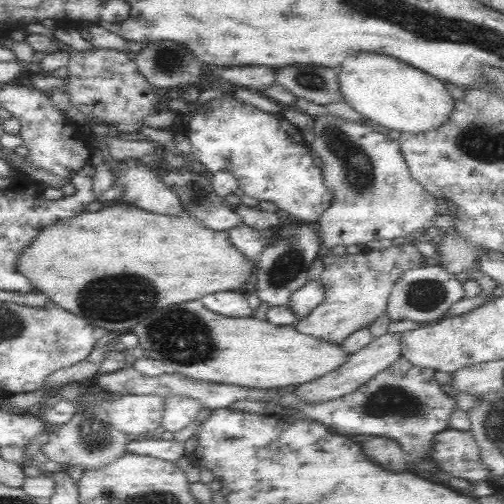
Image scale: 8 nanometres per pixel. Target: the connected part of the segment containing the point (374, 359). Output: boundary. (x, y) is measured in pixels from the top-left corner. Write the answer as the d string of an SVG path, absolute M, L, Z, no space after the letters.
M395 332L385 334L377 339L372 339L372 342L365 347L362 347L358 352L348 355L342 362L342 366L338 366L336 370L330 370L328 374L321 375L319 378L306 382L305 384L295 386L293 389L296 396L304 402L318 402L318 400L332 400L340 398L344 394L350 394L353 390L360 388L366 382L372 380L390 368L392 364L403 356L402 352L402 337L406 332Z

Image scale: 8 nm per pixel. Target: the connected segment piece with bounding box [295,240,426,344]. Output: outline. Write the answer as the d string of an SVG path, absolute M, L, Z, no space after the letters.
M405 240L381 250L364 249L360 253L334 254L321 250L318 259L324 263L319 281L324 285L322 302L299 323L295 329L302 334L334 344L340 344L347 336L368 327L387 312L390 293L407 270L424 268L425 257L418 251L416 242Z

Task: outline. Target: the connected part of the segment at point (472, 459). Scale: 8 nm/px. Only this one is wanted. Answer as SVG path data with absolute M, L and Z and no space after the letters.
M446 429L435 436L435 445L431 452L432 460L444 474L464 478L470 482L486 481L489 476L488 470L480 456L480 449L470 431Z

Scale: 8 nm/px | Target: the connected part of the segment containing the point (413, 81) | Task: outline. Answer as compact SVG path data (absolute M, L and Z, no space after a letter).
M358 52L346 56L346 60L340 66L338 72L338 88L341 93L341 100L354 109L356 113L363 116L363 120L369 124L378 124L389 130L390 133L398 134L410 132L419 134L439 128L447 122L453 112L453 98L448 94L444 83L423 70L416 70L414 66L404 64L402 60L386 54L368 54Z

